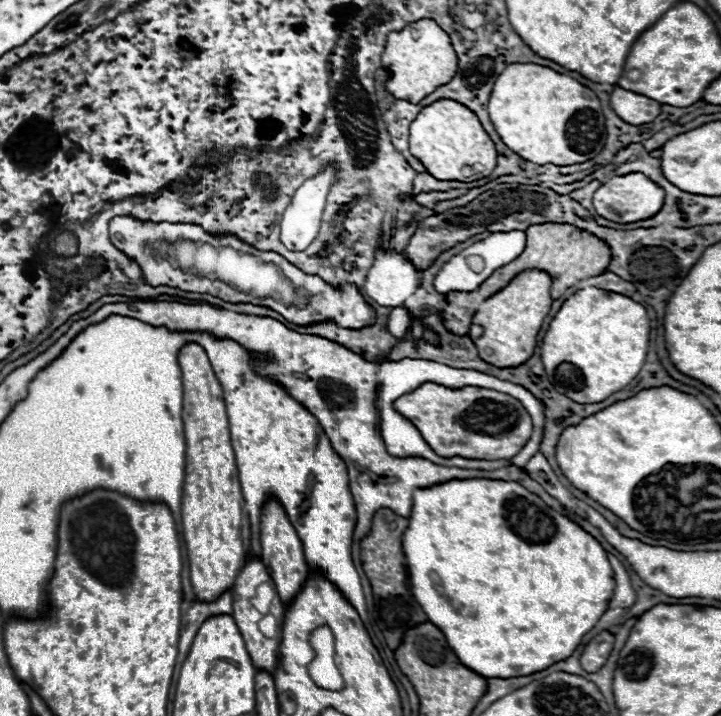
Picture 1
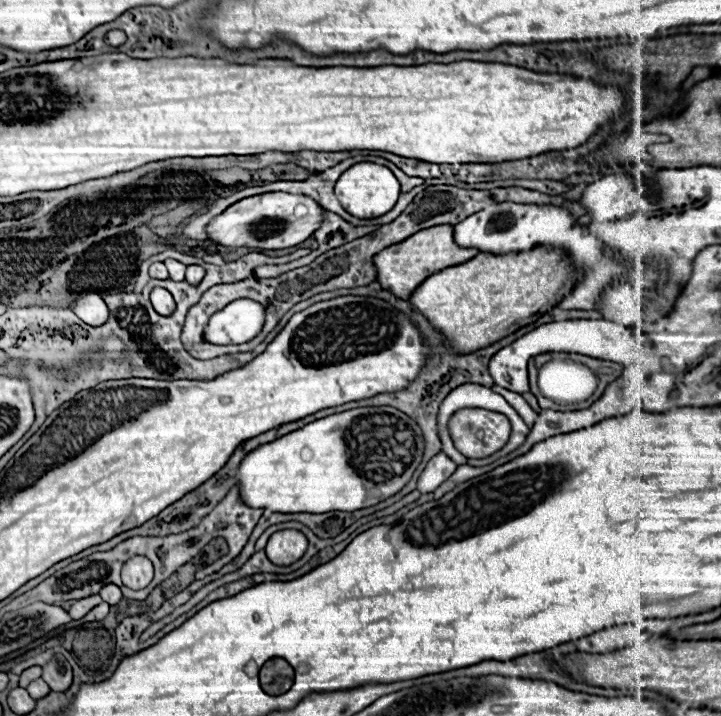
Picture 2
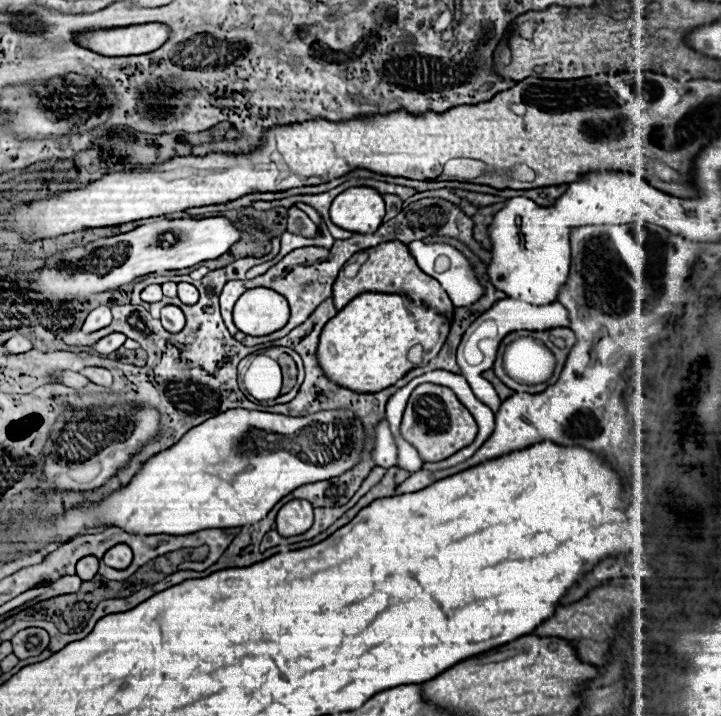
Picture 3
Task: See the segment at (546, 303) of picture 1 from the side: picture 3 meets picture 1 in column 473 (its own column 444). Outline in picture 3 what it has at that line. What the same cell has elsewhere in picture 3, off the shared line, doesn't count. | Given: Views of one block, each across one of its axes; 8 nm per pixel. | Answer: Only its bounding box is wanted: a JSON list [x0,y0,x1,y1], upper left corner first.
[318,292,450,390]

